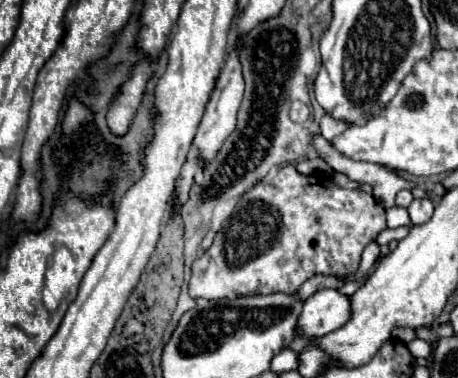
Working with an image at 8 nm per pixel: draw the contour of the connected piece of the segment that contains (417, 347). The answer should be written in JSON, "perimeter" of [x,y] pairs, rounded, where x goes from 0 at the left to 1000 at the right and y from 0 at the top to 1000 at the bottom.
{"perimeter":[[[917,894],[900,899],[900,905],[891,910],[891,926],[895,926],[895,937],[900,937],[904,947],[934,947],[934,942],[939,942],[939,931],[943,931],[939,910],[934,910],[934,905],[926,905],[926,899],[917,899]]]}

